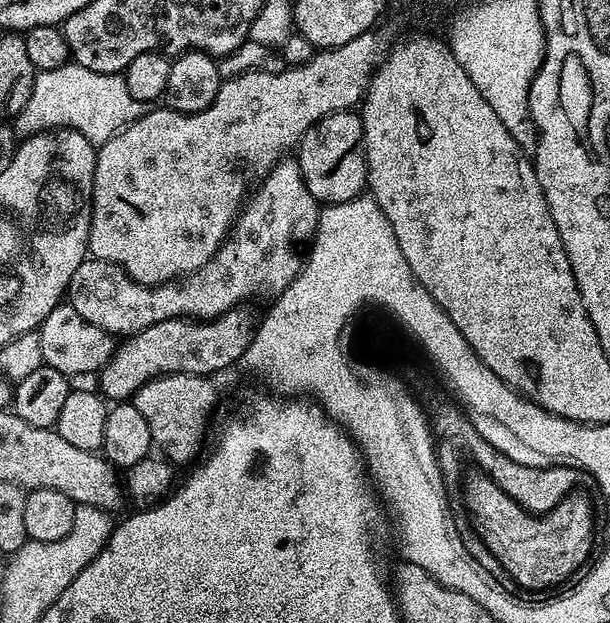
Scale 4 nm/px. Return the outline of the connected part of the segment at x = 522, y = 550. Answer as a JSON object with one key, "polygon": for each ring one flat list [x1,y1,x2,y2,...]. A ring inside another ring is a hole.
{"polygon":[[482,471,474,472,475,473,471,474,470,477,466,479,465,483,463,481,463,493,465,489,465,505,469,508,469,513,473,516,474,523,477,524,477,533,481,536,482,543,489,548,490,555,493,556,503,568,505,568,506,575,509,576,515,584,522,585,525,589,549,589,552,585,559,584,560,581,566,580,565,582,568,582,570,580,568,577,571,576,572,573,575,572,585,560,587,560,586,562,590,560,589,552,593,549,593,509,589,506,587,498,575,497,576,495,568,495,564,497,562,501,555,506,555,508,548,510,543,514,534,515,517,503,511,495,505,494,503,490,501,490,500,487,493,482,492,478,490,478,488,474]]}

